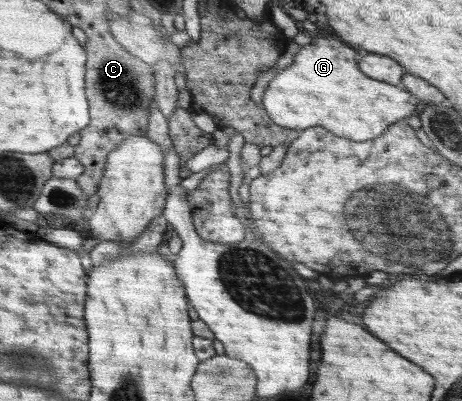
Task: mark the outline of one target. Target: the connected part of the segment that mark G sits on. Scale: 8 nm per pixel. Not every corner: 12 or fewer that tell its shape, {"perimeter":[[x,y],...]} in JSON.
{"perimeter":[[314,38],[261,105],[278,126],[362,142],[415,114],[411,92]]}

